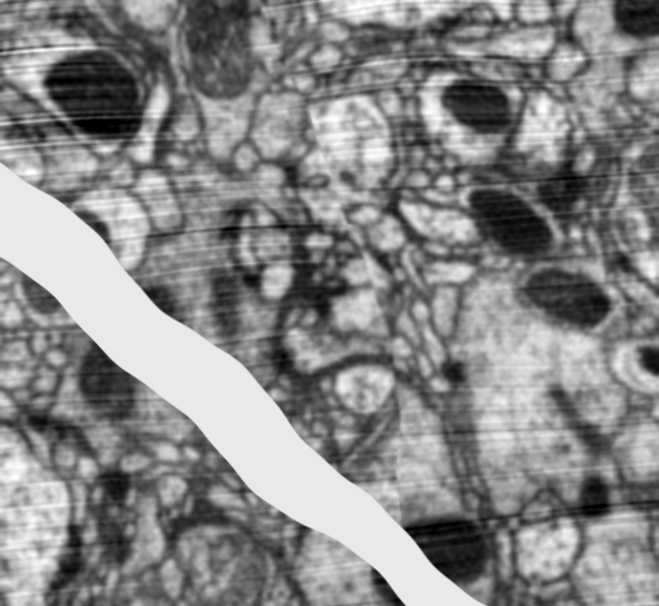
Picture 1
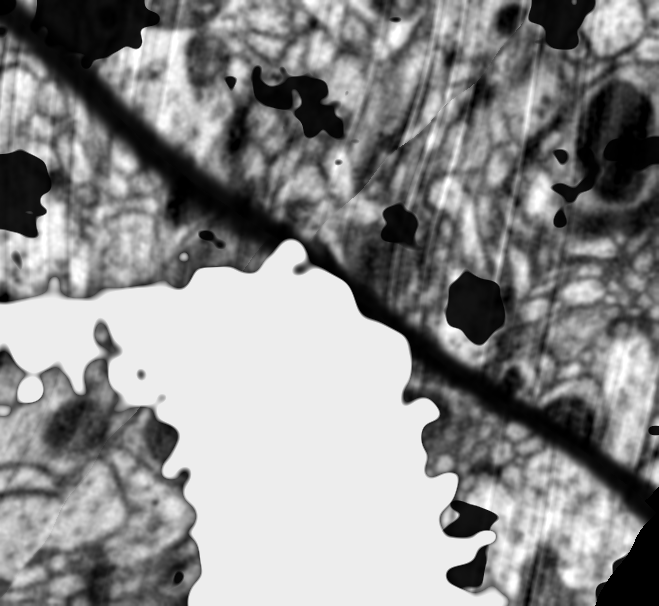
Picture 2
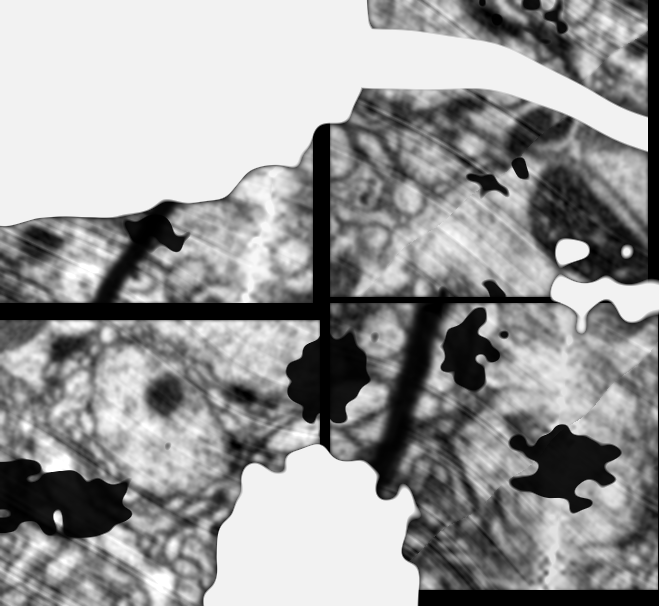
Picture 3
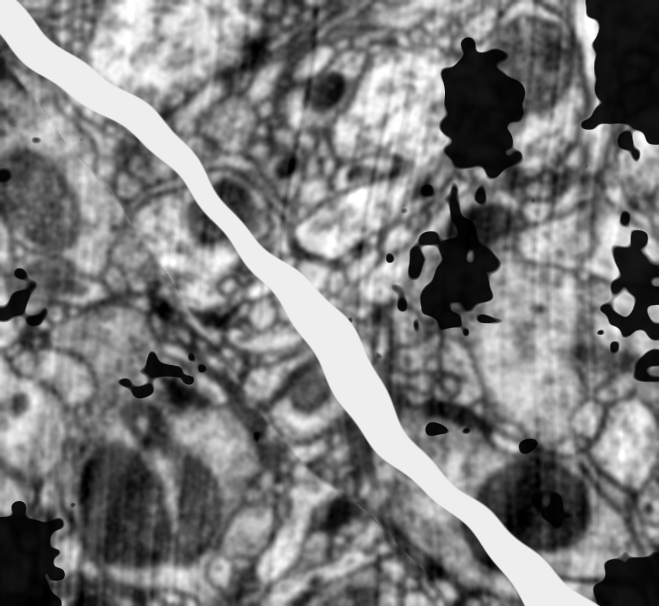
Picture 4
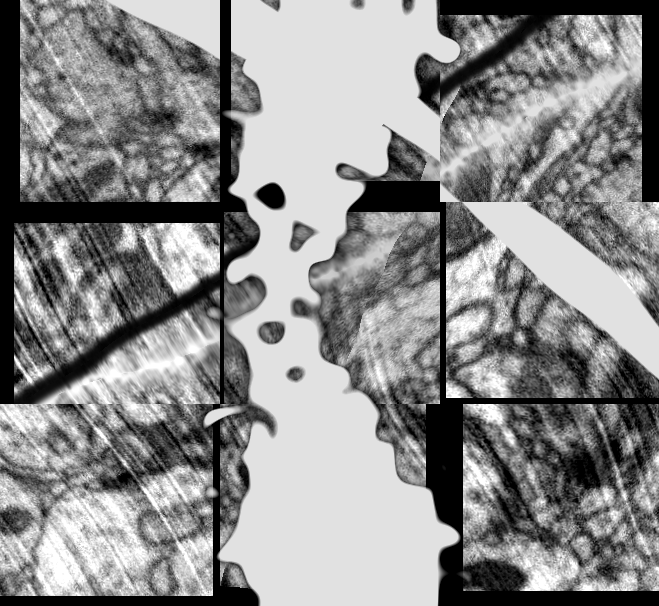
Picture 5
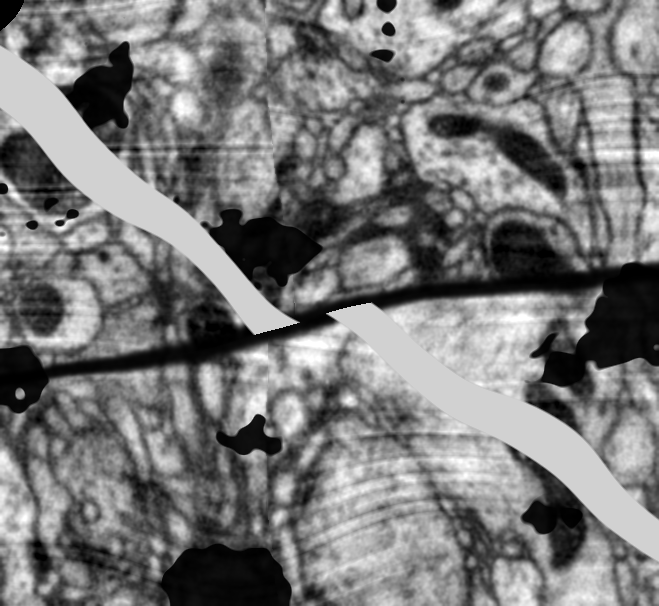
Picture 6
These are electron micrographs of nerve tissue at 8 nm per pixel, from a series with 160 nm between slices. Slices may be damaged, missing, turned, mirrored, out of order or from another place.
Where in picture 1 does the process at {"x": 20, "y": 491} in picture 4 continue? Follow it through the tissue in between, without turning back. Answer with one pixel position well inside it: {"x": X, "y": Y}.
{"x": 1, "y": 304}

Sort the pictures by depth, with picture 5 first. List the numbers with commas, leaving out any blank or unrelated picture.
5, 2, 4, 1, 6, 3

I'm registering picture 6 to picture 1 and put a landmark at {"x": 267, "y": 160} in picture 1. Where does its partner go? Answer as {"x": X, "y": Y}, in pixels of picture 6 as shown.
{"x": 250, "y": 205}

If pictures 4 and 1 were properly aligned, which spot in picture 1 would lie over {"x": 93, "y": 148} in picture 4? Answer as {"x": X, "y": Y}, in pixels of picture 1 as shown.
{"x": 294, "y": 29}

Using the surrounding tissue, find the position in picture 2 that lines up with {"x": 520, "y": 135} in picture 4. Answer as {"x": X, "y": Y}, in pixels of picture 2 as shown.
{"x": 237, "y": 7}

